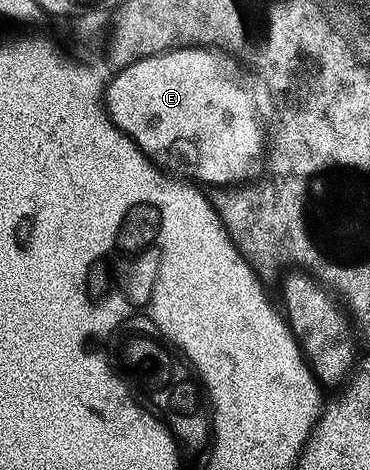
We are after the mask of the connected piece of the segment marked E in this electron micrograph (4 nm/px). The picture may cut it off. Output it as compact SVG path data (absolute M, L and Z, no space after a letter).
M215 45L210 47L173 47L171 51L159 51L153 55L146 55L119 68L115 72L116 76L110 81L107 80L104 88L104 108L108 110L108 115L114 121L117 129L129 135L142 149L144 155L148 156L157 167L163 167L169 173L175 173L185 180L195 181L200 185L214 183L212 185L218 189L243 185L255 180L266 166L266 131L264 135L264 123L260 120L260 111L256 108L256 99L252 96L251 89L244 84L244 79L240 76L240 67L235 61L237 62L229 52Z

